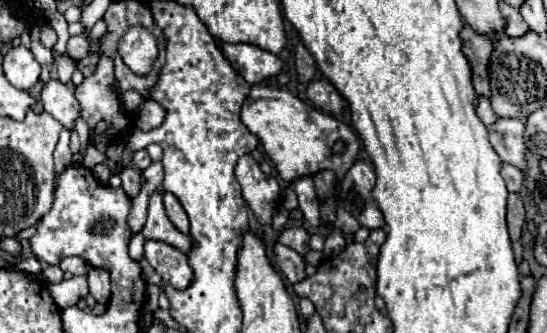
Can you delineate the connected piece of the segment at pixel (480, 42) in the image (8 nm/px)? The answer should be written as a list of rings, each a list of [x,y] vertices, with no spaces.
[[[464,23],[460,29],[460,41],[462,41],[462,53],[468,59],[470,69],[472,69],[472,83],[474,83],[476,93],[490,97],[486,65],[488,65],[488,59],[492,53],[492,37],[478,35],[468,23]]]

